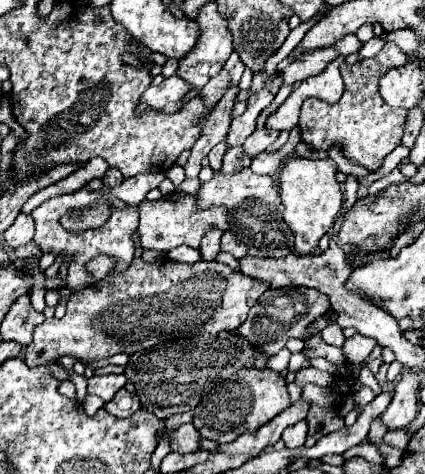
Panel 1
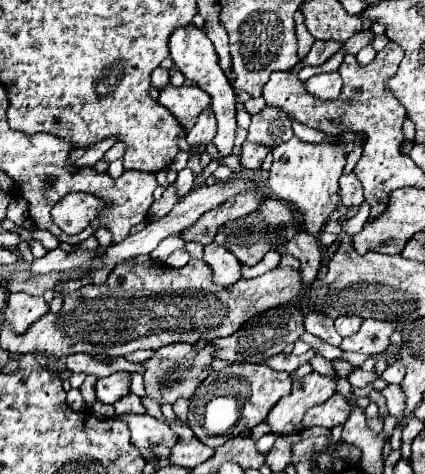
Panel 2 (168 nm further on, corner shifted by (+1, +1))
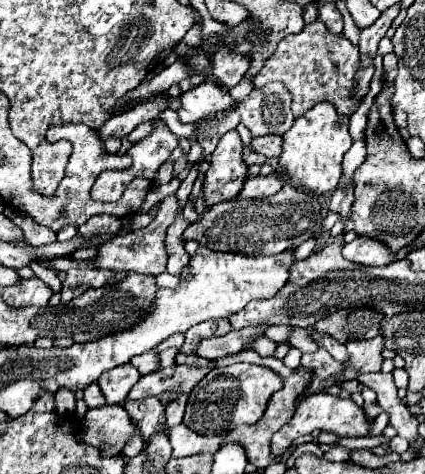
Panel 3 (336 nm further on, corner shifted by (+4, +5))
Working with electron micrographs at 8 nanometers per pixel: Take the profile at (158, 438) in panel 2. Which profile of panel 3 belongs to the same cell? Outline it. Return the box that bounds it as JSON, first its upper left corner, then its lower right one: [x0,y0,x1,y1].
[84,403,139,457]

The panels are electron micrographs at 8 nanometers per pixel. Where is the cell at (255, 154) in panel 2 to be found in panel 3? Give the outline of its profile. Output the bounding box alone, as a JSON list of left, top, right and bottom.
[251,135,281,157]

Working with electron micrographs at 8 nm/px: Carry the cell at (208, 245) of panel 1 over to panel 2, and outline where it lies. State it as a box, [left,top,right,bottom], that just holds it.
[204,243,240,287]

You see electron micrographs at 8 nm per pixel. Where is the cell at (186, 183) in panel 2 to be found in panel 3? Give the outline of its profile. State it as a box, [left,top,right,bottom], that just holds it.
[93,195,177,277]

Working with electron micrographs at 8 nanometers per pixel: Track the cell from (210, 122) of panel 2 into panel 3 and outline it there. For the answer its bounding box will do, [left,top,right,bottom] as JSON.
[197,111,239,159]

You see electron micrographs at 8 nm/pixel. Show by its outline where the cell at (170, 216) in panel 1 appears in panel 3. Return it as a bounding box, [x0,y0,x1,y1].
[241,175,285,199]

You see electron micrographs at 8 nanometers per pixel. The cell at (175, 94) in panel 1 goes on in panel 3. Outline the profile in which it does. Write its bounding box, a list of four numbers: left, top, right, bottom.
[177,83,235,123]

